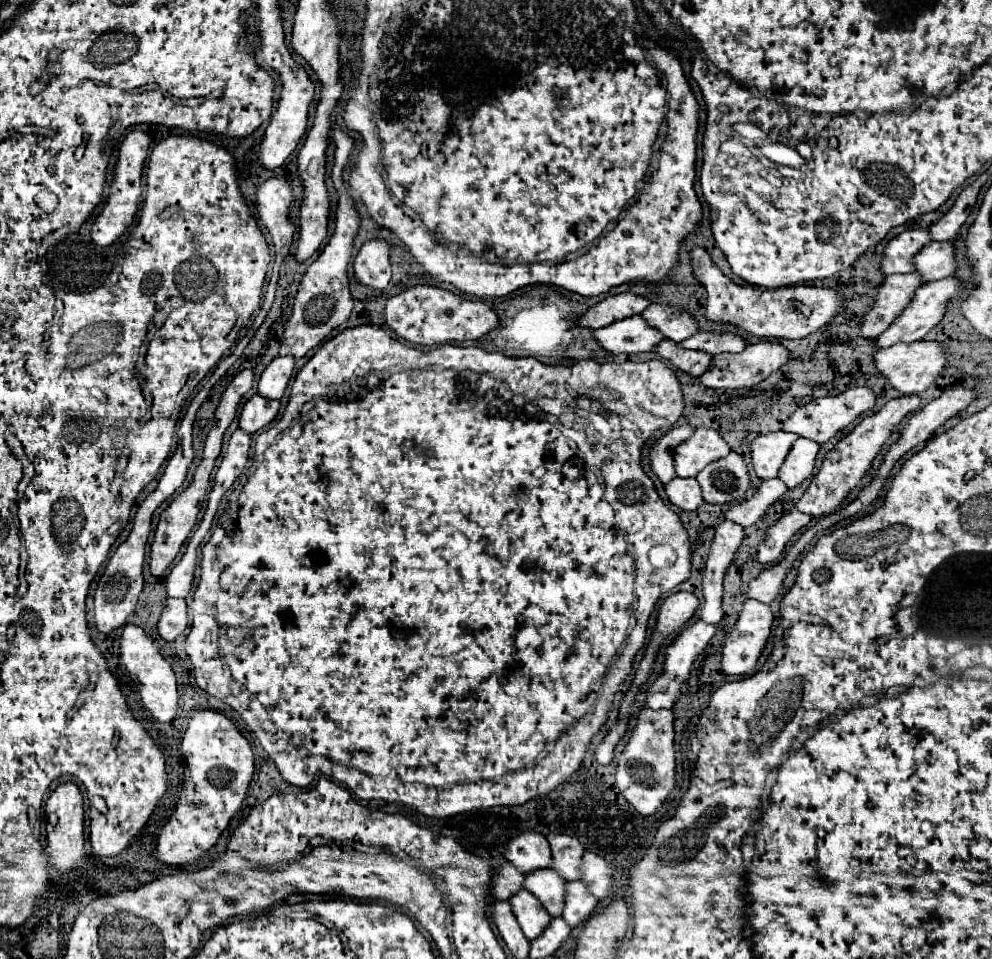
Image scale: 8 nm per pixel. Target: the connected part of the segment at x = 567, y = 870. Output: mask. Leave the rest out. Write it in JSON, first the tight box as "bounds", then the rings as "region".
{"bounds":[546,834,584,880],"region":[[[548,834],[546,838],[552,848],[552,868],[564,880],[580,878],[580,858],[584,854],[580,840],[568,834]]]}

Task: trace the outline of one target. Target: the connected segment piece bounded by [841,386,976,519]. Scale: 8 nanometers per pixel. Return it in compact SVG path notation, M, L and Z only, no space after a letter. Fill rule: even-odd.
M958 386L958 388L954 388L954 390L946 390L940 398L932 400L932 402L930 402L930 404L926 404L922 410L914 412L914 414L908 418L908 422L904 424L902 432L900 432L900 438L898 438L898 440L890 446L890 450L886 452L886 456L884 456L884 460L882 460L880 468L876 470L876 474L874 474L872 482L860 490L860 494L855 498L852 504L848 504L845 509L841 510L842 513L846 511L846 514L842 514L842 519L843 516L846 516L845 518L848 518L848 516L854 516L856 512L864 510L866 506L870 506L870 504L878 498L878 494L880 494L880 490L882 490L882 486L884 486L884 482L886 482L886 478L888 478L890 470L894 468L894 464L896 464L896 462L898 462L898 460L900 460L908 450L912 450L914 446L918 446L918 444L922 444L922 442L926 442L926 440L930 438L930 434L934 434L934 432L936 432L936 428L938 428L938 426L942 426L948 418L956 416L960 410L964 410L968 404L972 404L972 402L974 402L974 398L976 398L976 392L974 392L974 390L968 390L968 388Z

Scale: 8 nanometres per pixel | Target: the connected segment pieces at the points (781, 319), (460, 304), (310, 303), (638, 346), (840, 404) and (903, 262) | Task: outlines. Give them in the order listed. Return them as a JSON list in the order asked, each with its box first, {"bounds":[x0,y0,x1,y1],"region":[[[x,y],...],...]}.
[{"bounds":[692,248,842,338],"region":[[[692,248],[692,262],[698,274],[698,280],[708,292],[706,318],[712,322],[732,324],[756,338],[804,338],[818,328],[824,328],[840,310],[842,294],[834,288],[816,288],[816,286],[790,286],[790,288],[744,288],[734,284],[724,276],[710,260],[710,254],[704,248]]]},{"bounds":[384,286,498,346],"region":[[[416,286],[392,296],[384,306],[384,322],[398,338],[420,344],[438,346],[446,342],[476,340],[498,326],[498,316],[480,300],[466,300],[450,290],[436,286]]]},{"bounds":[280,130,360,358],"region":[[[334,130],[332,140],[336,146],[334,164],[332,164],[332,182],[338,192],[336,228],[334,228],[334,234],[330,236],[330,242],[322,250],[322,254],[314,260],[314,264],[308,268],[308,272],[304,274],[304,278],[300,282],[298,294],[294,298],[292,316],[288,318],[286,328],[284,328],[284,336],[282,336],[282,346],[280,346],[282,356],[294,356],[294,358],[306,356],[310,350],[314,350],[318,344],[322,344],[332,334],[332,330],[340,328],[348,320],[348,316],[354,308],[354,302],[352,302],[352,296],[348,290],[346,270],[348,270],[348,262],[350,262],[352,242],[354,242],[354,236],[360,228],[360,218],[358,218],[358,212],[352,204],[352,198],[348,196],[348,192],[344,188],[344,182],[342,182],[342,170],[344,170],[344,164],[348,162],[348,156],[354,150],[354,140],[348,134],[344,134],[342,130]]]},{"bounds":[592,316,662,354],"region":[[[640,316],[618,320],[610,326],[594,330],[592,338],[600,344],[602,350],[610,354],[650,352],[662,340],[660,334],[652,330],[652,326],[644,326],[644,320],[640,320]]]},{"bounds":[782,388,876,444],"region":[[[850,388],[838,396],[826,396],[826,398],[816,398],[812,400],[810,404],[798,408],[782,426],[784,432],[792,432],[796,436],[802,436],[802,438],[810,438],[818,444],[824,444],[828,442],[830,438],[834,438],[840,430],[848,428],[862,412],[866,410],[872,410],[876,404],[876,396],[870,388]]]},{"bounds":[880,230,930,274],"region":[[[904,230],[902,234],[894,236],[884,246],[884,258],[880,264],[882,274],[904,274],[912,272],[912,258],[914,254],[930,242],[928,230]]]}]

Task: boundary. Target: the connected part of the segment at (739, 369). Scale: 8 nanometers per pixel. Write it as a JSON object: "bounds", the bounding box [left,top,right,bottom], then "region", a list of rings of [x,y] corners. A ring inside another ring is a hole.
{"bounds":[700,342,788,388],"region":[[[758,342],[746,346],[738,354],[718,354],[712,358],[710,368],[700,376],[700,382],[706,388],[746,388],[756,386],[766,380],[772,372],[776,372],[784,362],[788,362],[788,350],[780,342]]]}

